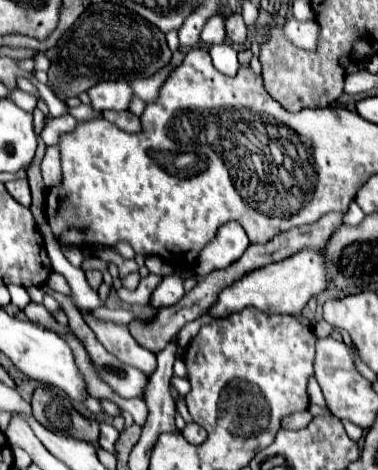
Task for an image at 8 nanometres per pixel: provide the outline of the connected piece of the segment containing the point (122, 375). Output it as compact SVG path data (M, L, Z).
M47 285L43 287L43 291L47 293L47 295L51 295L59 305L61 305L61 309L65 311L65 315L67 315L67 319L69 319L69 329L73 331L73 335L77 337L77 339L81 339L81 343L83 343L83 347L85 347L85 351L87 351L87 355L89 355L89 359L91 359L91 363L95 365L95 369L97 369L97 375L99 375L99 379L103 381L103 383L107 383L111 389L113 389L113 393L117 393L119 397L123 397L123 399L133 399L133 397L143 397L143 393L145 393L145 387L147 387L147 381L149 381L149 377L147 375L141 375L141 371L139 369L135 369L135 367L131 367L131 365L125 365L125 363L121 363L119 359L115 359L115 355L111 355L109 351L105 351L105 347L95 339L95 333L87 327L87 323L83 321L83 317L81 317L81 313L77 311L77 307L69 301L69 297L67 295L61 295L61 293L55 293L55 291L51 291Z

